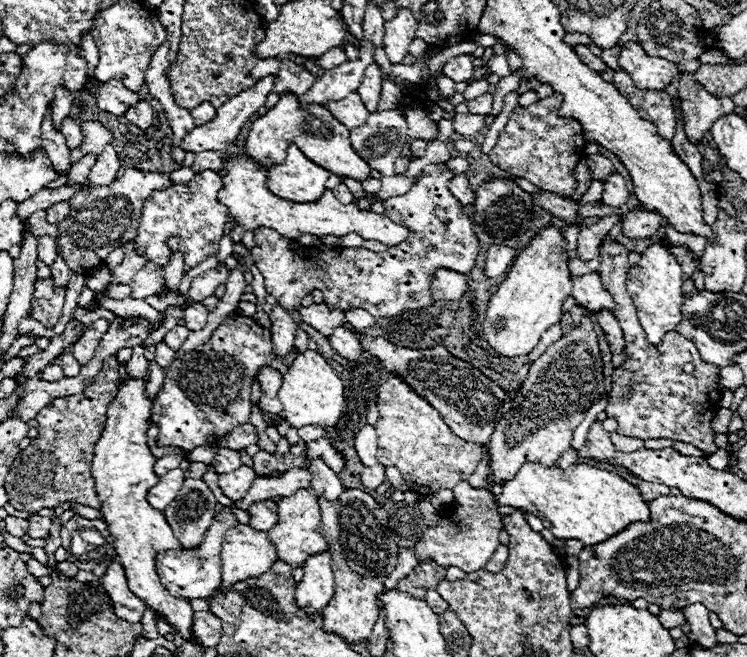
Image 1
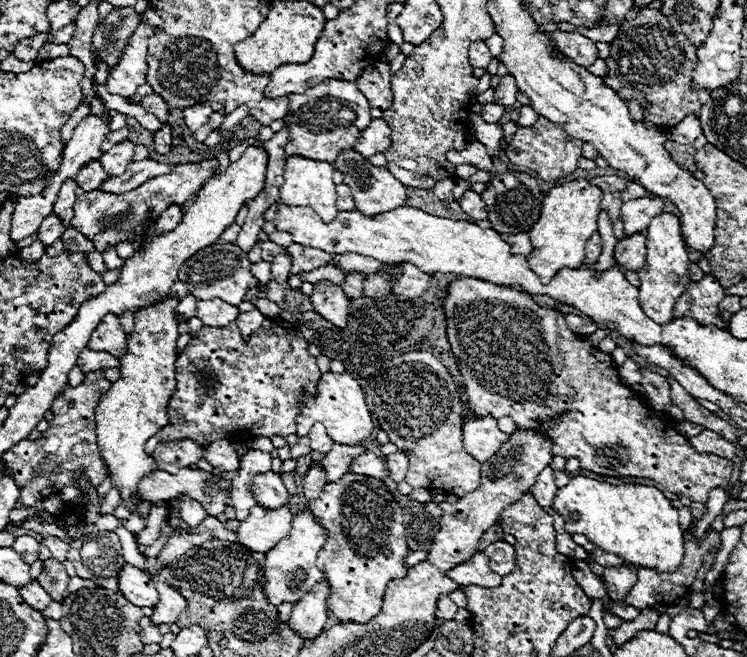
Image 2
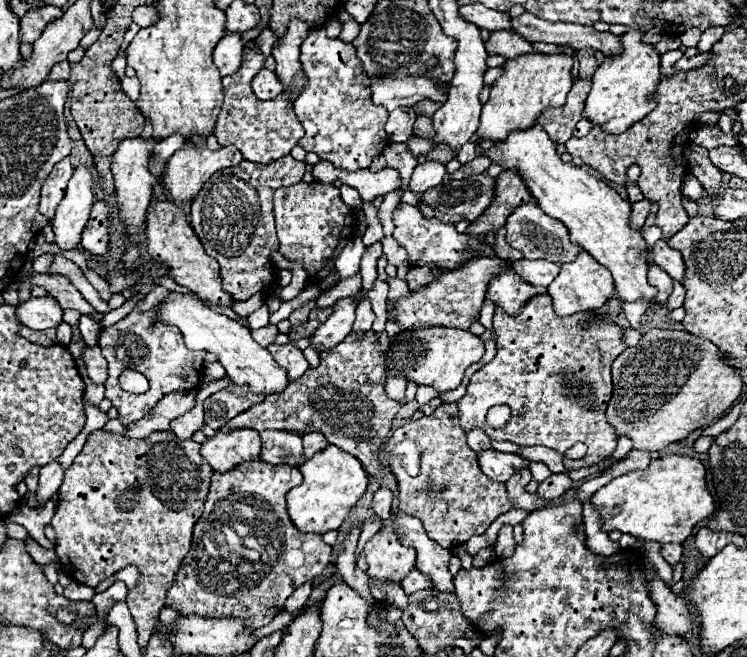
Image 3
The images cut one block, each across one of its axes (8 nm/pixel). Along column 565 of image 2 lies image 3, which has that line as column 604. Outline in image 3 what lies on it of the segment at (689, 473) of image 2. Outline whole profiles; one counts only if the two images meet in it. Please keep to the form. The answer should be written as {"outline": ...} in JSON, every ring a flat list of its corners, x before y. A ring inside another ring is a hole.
{"outline":[[548,294,532,296,522,308,520,314,510,316,502,312,502,308,496,308,494,314,494,330,498,334,496,342,496,356,492,362,488,362,482,370,478,370,470,382,468,390,462,400,458,400,460,410,460,424,466,432,474,428,482,428,492,440,500,442,514,442,518,446,546,446,554,448,562,456,566,450,570,450,576,442,586,444,586,454,578,460,564,456,566,470,578,470,578,468,590,468,592,464,600,462,602,458,608,458,614,448,618,434,606,420,606,406,612,396,612,362,628,348,622,342,622,328,614,324,612,320,594,320,588,328,582,328,580,322,596,318,594,312,578,312,578,316,566,316,560,318,552,310,552,300],[496,404,508,404,512,408,512,418,502,430,494,430,486,424,486,412]]}

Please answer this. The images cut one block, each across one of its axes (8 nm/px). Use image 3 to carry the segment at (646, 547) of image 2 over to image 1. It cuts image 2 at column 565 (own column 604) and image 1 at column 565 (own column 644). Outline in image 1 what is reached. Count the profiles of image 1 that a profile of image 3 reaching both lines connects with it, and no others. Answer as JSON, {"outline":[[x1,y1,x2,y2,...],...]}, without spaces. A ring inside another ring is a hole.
{"outline":[[528,462,512,480,504,482,502,488,504,492,496,500,500,506,524,508,524,512,538,516,556,538,574,538,584,546,604,542,616,532,624,530,628,524,650,518,648,504,642,500,636,486,632,486,618,474,598,470,588,464,572,464,562,470,558,466,544,468]]}

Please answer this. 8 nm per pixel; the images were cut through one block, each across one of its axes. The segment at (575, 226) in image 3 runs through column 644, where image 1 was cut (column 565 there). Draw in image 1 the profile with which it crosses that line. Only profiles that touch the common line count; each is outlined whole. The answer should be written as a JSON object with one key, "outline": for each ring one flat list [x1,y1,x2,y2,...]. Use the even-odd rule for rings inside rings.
{"outline":[[548,226,548,228,540,230,540,234,528,244,528,248,516,256,512,268,508,270,506,280,500,284,498,292,492,294,492,298,488,302,486,318,482,322,484,338,488,340,488,344,494,352,498,352,500,356,526,356,538,344,542,332,546,332,550,326,554,326,556,322,562,320,562,306,572,292,568,260,570,260,570,256,568,256,566,242,562,240,560,228,556,228,556,226]]}

